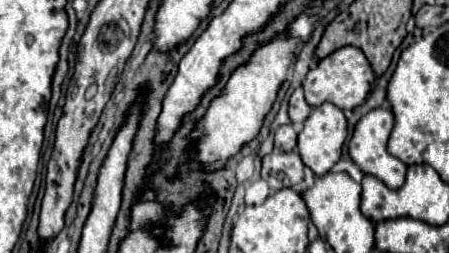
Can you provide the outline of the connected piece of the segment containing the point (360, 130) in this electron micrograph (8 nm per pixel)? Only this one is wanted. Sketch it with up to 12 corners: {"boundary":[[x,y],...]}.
{"boundary":[[372,109],[350,139],[352,161],[390,189],[406,165],[386,149],[394,113]]}

